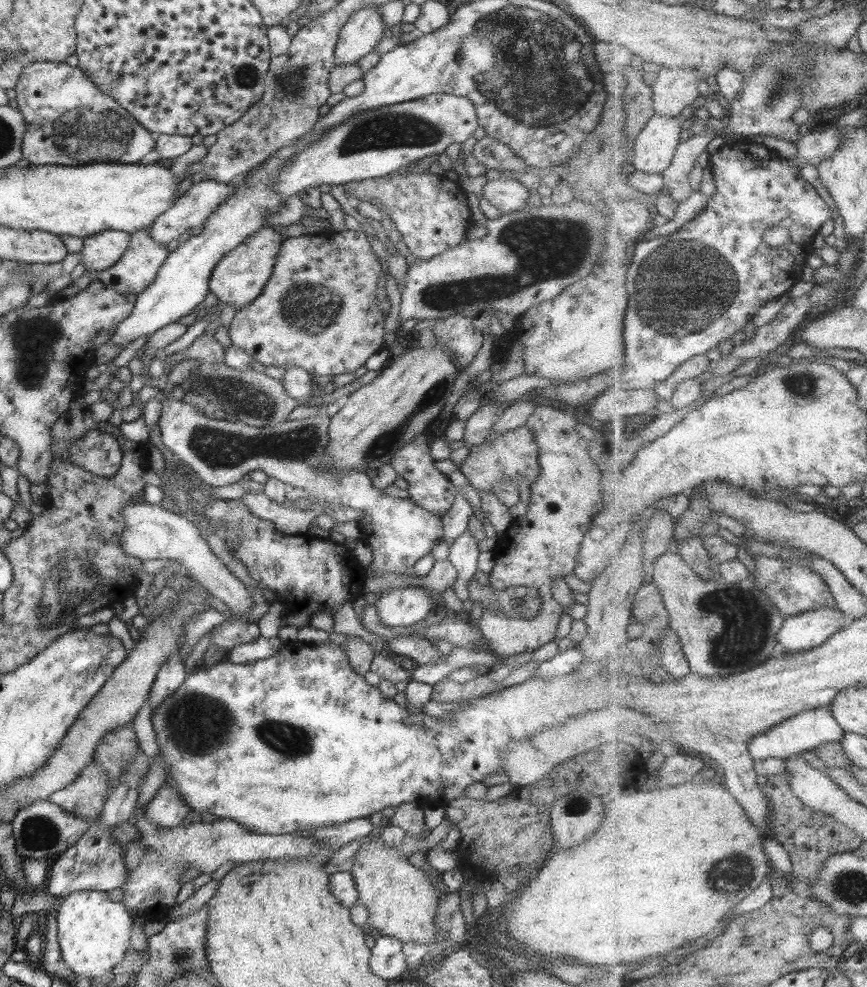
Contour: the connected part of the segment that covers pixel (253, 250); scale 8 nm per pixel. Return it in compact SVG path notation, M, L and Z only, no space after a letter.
M271 226L259 229L255 235L247 237L242 241L242 244L236 246L219 259L208 280L209 292L217 297L219 304L221 302L229 304L236 313L244 306L251 304L261 294L262 288L271 276L278 246L285 238L280 235L278 229Z

